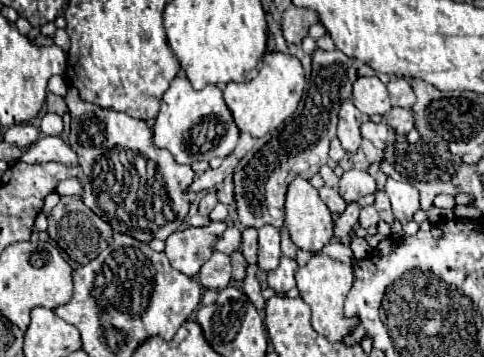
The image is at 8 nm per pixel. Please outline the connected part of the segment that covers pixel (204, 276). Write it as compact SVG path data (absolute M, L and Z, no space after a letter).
M214 251L212 257L200 269L200 281L206 289L224 289L232 281L230 257L226 253Z

